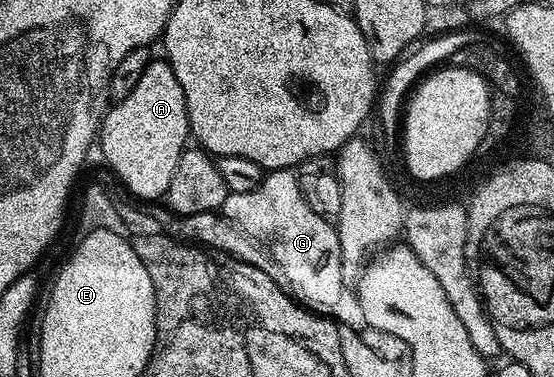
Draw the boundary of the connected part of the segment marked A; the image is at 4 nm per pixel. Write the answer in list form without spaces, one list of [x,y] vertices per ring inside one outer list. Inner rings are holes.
[[[165,59],[151,60],[144,75],[140,75],[140,83],[132,87],[132,95],[111,104],[100,126],[100,145],[102,141],[102,153],[106,156],[110,173],[117,179],[119,177],[136,196],[147,197],[150,201],[157,197],[158,200],[165,198],[172,183],[172,171],[176,171],[176,163],[180,163],[180,155],[187,149],[190,136],[184,91],[180,87],[180,79],[176,79],[169,61]]]

